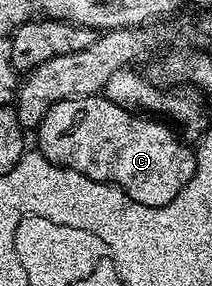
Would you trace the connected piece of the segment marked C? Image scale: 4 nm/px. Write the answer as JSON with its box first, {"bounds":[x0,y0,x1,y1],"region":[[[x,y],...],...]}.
{"bounds":[38,94,195,206],"region":[[[90,94],[84,98],[66,98],[53,104],[49,112],[45,112],[45,116],[39,121],[38,134],[38,153],[46,156],[54,166],[81,172],[81,176],[89,176],[89,180],[109,182],[125,191],[133,200],[137,200],[137,204],[146,206],[169,204],[179,195],[181,188],[189,184],[195,171],[195,150],[184,142],[166,121],[134,114],[125,108],[117,108],[113,100],[99,94]]]}

